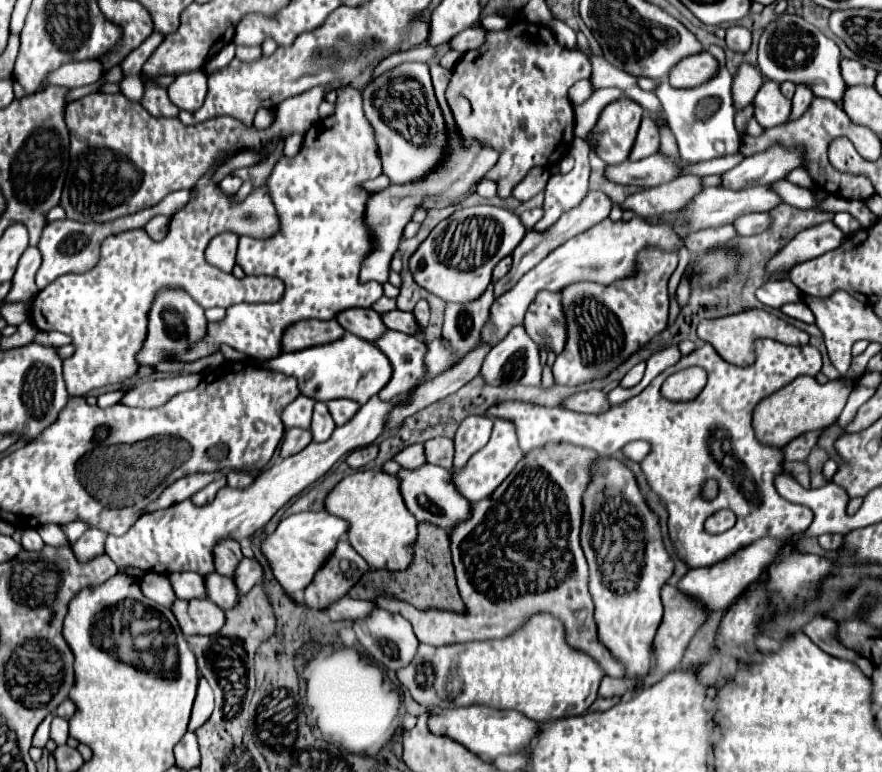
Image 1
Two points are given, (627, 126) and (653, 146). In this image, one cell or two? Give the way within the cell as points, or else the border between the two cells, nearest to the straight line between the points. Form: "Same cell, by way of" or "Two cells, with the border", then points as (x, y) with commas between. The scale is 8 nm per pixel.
Two cells, with the border (629, 160), (643, 118), (643, 113), (645, 111)

